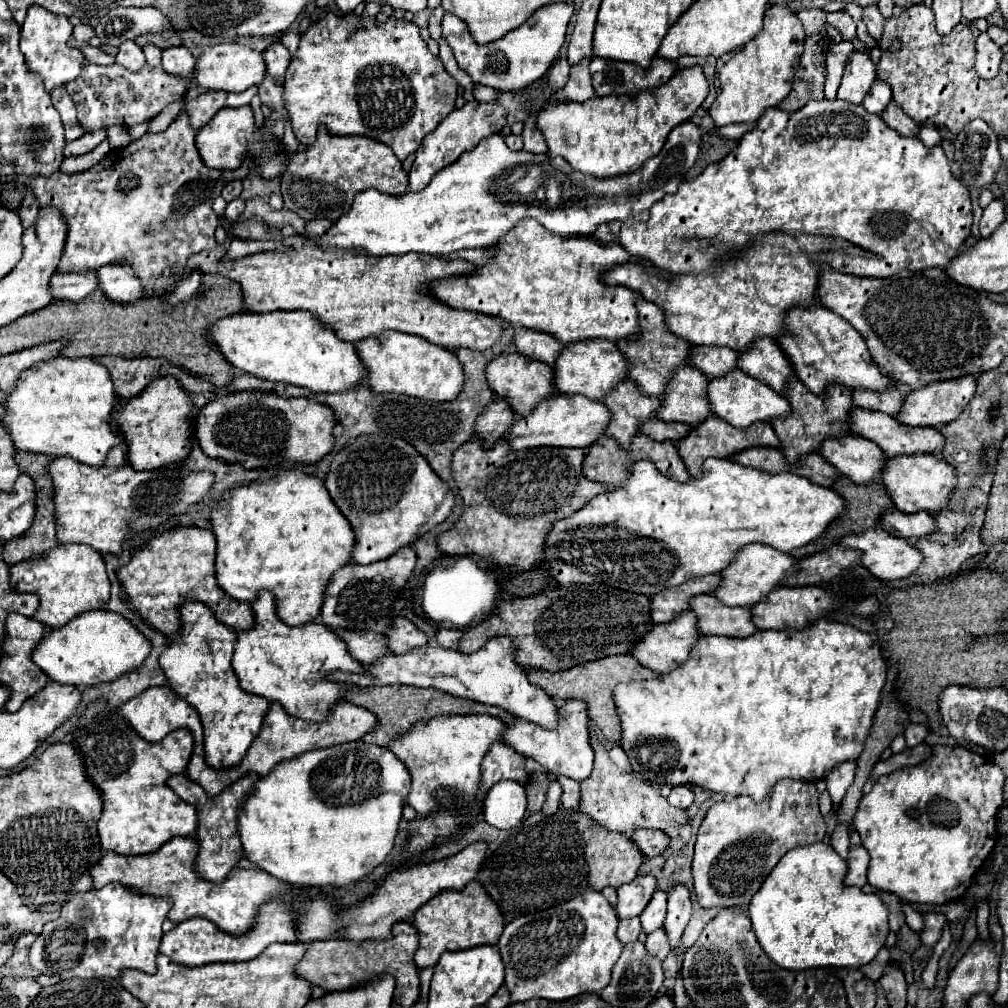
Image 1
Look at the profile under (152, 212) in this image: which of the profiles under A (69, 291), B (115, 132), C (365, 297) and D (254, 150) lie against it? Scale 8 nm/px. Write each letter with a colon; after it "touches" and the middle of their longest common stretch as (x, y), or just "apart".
A: touches (74, 272)
B: touches (123, 147)
C: touches (198, 252)
D: touches (202, 158)

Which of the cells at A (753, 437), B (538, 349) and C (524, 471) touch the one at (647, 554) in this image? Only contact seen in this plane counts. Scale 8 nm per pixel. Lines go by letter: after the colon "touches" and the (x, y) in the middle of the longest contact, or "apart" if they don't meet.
A: touches (707, 459)
B: apart
C: touches (565, 517)

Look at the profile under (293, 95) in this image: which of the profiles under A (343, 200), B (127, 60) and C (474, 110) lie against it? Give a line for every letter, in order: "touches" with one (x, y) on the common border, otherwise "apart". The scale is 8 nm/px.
A: touches (355, 135)
B: apart
C: touches (432, 131)

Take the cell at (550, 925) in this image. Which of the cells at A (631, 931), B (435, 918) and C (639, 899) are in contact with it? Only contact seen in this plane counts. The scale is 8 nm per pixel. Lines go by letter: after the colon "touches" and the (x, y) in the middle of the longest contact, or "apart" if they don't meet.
A: touches (616, 934)
B: touches (500, 934)
C: touches (616, 914)

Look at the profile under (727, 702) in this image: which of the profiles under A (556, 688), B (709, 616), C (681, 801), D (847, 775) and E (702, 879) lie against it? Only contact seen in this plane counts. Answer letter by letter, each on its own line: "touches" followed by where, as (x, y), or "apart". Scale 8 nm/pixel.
A: touches (616, 705)
B: touches (730, 636)
C: touches (682, 784)
D: touches (838, 766)
E: touches (771, 793)

